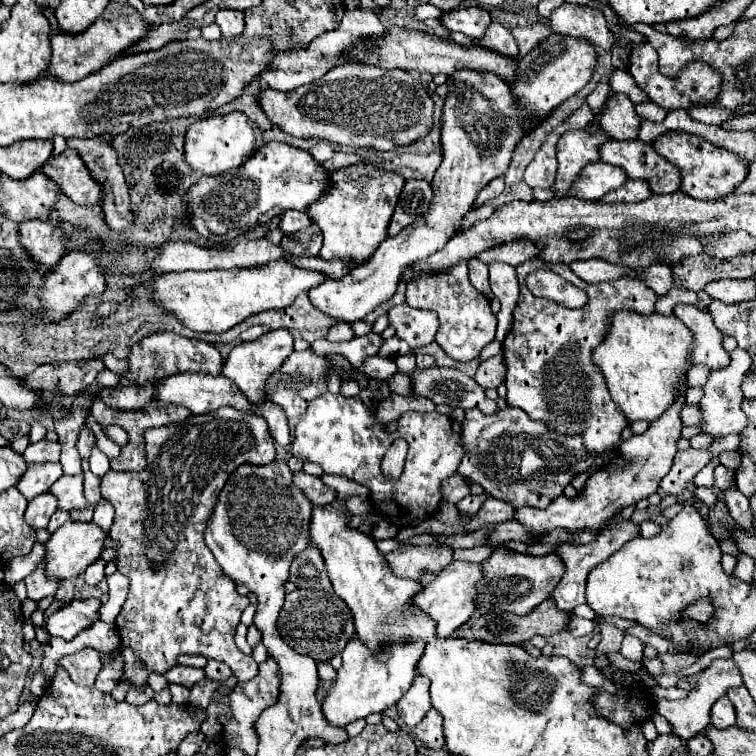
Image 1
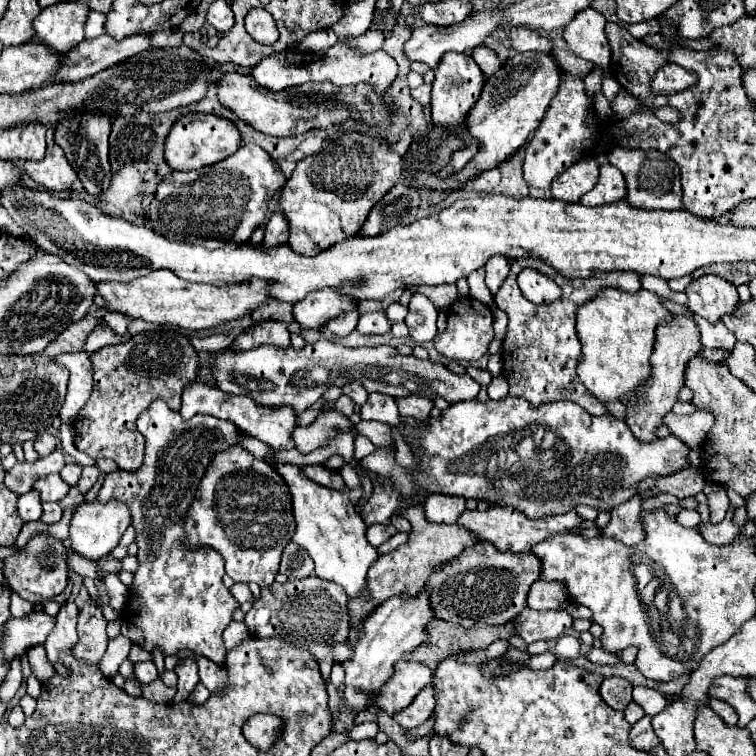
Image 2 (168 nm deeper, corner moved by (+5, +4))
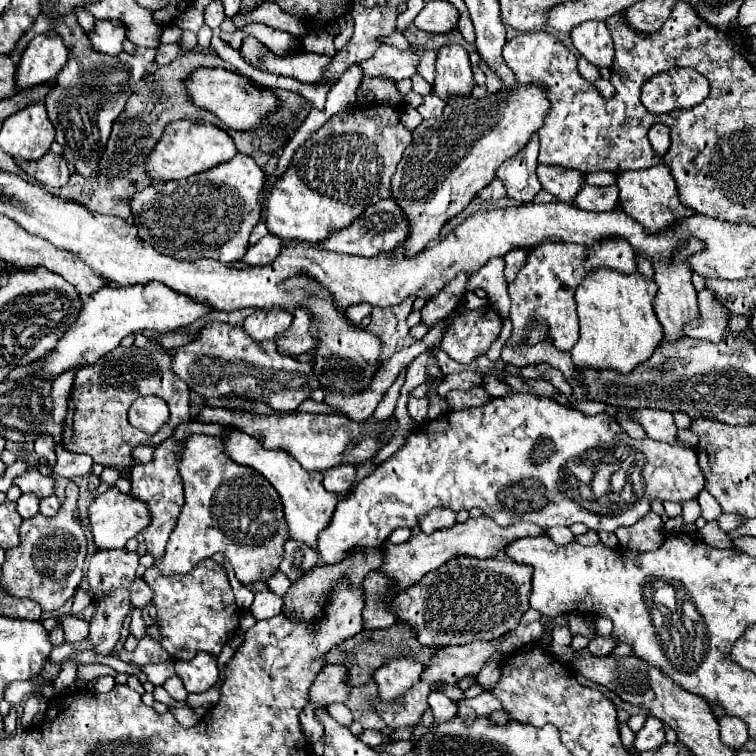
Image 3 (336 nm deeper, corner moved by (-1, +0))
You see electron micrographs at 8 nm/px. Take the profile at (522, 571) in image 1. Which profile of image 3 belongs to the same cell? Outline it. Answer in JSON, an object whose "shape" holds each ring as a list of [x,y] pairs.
{"shape":[[[504,552],[494,558],[470,558],[470,556],[458,556],[456,560],[450,560],[444,564],[444,568],[438,568],[434,572],[428,572],[422,576],[422,580],[410,588],[406,588],[392,606],[392,612],[396,612],[400,622],[408,622],[416,628],[416,634],[420,636],[422,644],[470,644],[476,640],[492,640],[496,636],[502,636],[516,628],[524,612],[530,608],[530,582],[532,582],[534,568],[528,564],[518,564],[512,558],[508,558]]]}

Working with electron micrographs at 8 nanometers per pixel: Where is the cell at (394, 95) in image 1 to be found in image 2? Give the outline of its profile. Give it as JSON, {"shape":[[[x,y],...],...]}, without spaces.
{"shape":[[[226,72],[218,84],[218,100],[224,108],[232,110],[240,120],[250,124],[254,130],[268,136],[296,136],[312,128],[328,128],[330,124],[340,124],[348,118],[362,118],[370,126],[388,124],[390,112],[384,106],[382,96],[378,96],[370,86],[342,86],[336,88],[330,82],[318,84],[302,84],[290,86],[280,92],[270,92],[262,88],[252,76],[244,76],[238,72]]]}

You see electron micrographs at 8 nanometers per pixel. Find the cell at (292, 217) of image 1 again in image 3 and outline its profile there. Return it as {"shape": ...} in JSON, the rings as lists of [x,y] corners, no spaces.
{"shape":[[[266,234],[258,244],[248,248],[248,252],[244,256],[244,262],[246,264],[268,264],[268,262],[272,262],[280,254],[282,244],[284,242],[278,236]]]}

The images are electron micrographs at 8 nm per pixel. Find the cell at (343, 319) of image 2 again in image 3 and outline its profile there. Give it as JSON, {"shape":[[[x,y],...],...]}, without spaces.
{"shape":[[[358,304],[358,306],[348,308],[348,310],[344,312],[344,316],[346,316],[346,320],[348,320],[350,324],[360,326],[360,322],[370,314],[370,310],[372,310],[372,306],[370,306],[370,304]]]}

